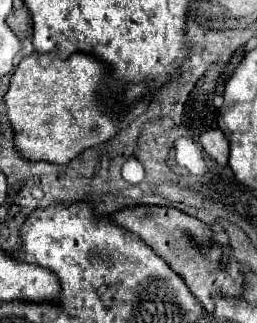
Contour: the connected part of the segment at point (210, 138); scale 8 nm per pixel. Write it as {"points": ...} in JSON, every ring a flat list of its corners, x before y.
{"points":[[207,130,199,136,199,140,201,140,203,150,213,160,217,160,221,166,227,164,227,160,229,160,229,140,225,138,225,134,221,130]]}

